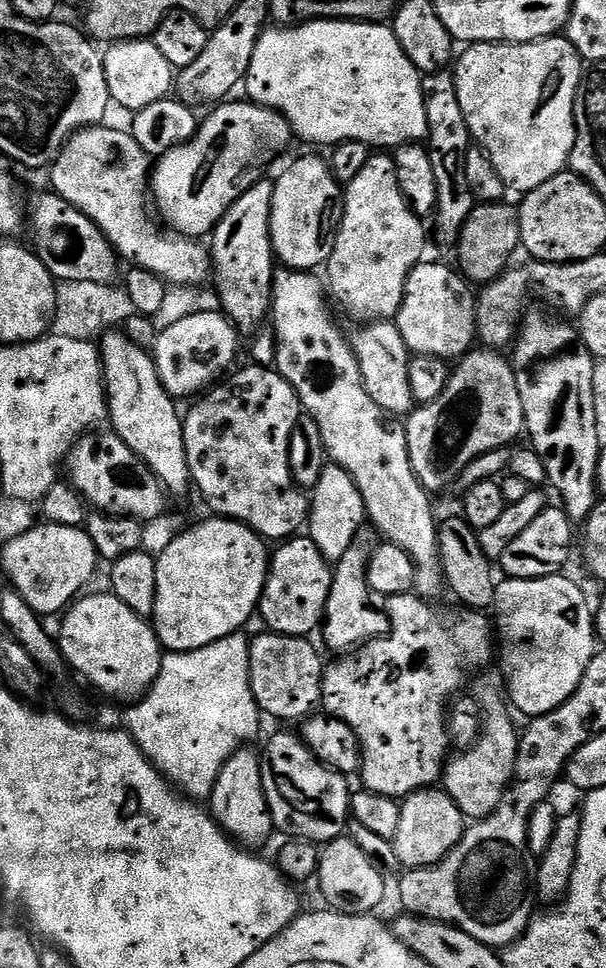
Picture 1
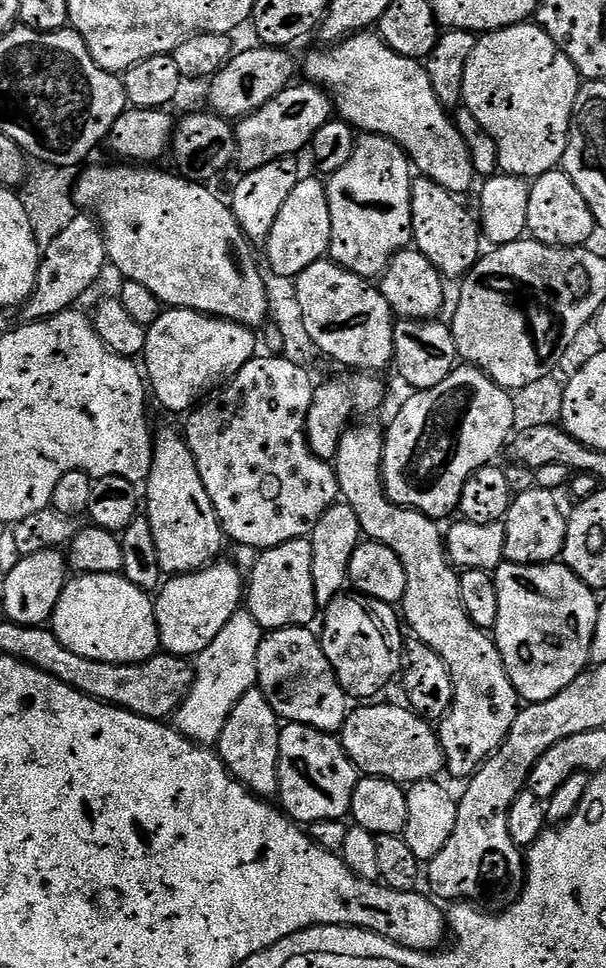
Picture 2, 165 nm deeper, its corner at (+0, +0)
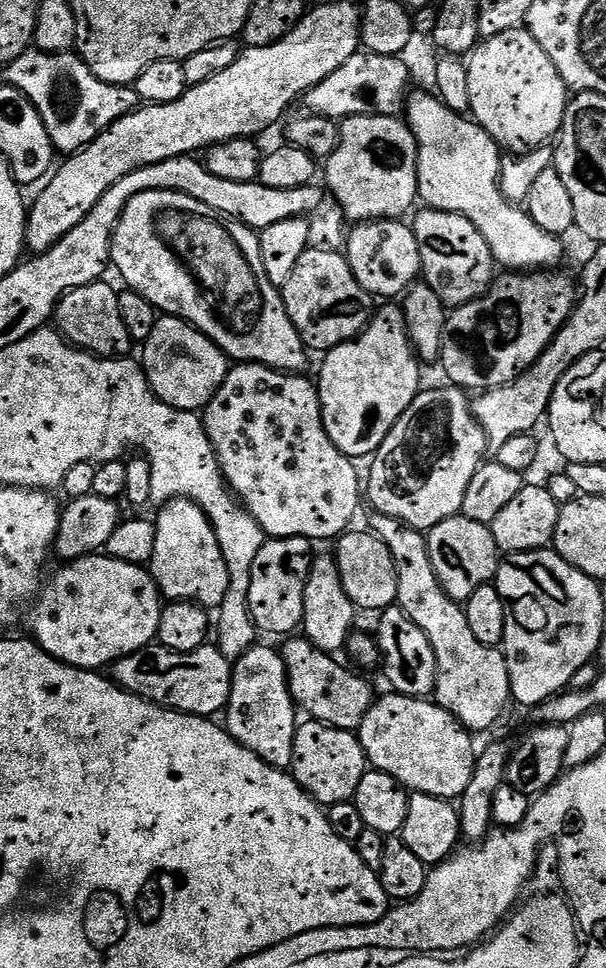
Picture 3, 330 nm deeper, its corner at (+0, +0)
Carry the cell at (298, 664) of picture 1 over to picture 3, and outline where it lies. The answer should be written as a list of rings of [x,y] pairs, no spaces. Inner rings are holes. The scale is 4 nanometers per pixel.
[[[293,635],[285,639],[283,644],[282,655],[288,685],[297,709],[301,713],[309,712],[307,715],[321,724],[356,732],[374,702],[371,686],[362,677],[355,676],[350,669],[343,668],[336,661],[339,659],[335,655],[318,650],[318,646],[311,644],[303,635]]]

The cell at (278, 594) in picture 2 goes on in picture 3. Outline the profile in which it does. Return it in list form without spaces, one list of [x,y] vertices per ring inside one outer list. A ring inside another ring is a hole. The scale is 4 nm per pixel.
[[[295,536],[265,539],[262,550],[258,550],[250,570],[250,614],[261,633],[288,638],[303,625],[306,582],[314,559],[312,548],[313,541]]]

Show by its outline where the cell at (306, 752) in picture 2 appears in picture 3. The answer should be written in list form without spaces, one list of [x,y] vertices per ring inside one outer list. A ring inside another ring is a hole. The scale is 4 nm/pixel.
[[[309,719],[308,724],[301,723],[294,738],[294,758],[292,759],[292,777],[307,790],[321,806],[331,806],[343,800],[352,800],[358,790],[358,782],[362,782],[364,773],[369,771],[368,756],[360,744],[356,732],[347,732],[341,728],[333,728],[331,724]]]

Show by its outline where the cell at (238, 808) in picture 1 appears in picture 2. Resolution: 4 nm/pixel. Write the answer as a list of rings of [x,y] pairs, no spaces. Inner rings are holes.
[[[254,687],[242,698],[238,698],[238,706],[230,710],[226,718],[226,726],[222,726],[222,734],[218,741],[220,761],[228,768],[228,772],[248,791],[261,798],[279,797],[278,790],[278,742],[282,721],[276,711],[266,702],[259,687]]]

